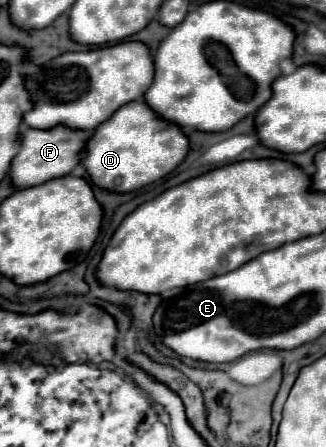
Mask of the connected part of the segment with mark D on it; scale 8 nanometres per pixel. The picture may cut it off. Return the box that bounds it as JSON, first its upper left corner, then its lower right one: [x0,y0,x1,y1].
[81,101,189,193]

